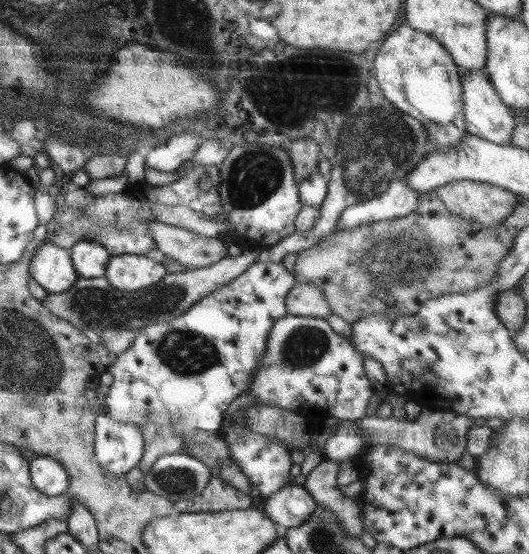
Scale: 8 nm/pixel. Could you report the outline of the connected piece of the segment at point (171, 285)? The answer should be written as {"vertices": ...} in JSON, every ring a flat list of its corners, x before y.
{"vertices":[[251,248,243,250,243,253,237,256,227,255,209,267,192,268,183,271,183,273,168,274,162,281,134,292,112,286,105,277,79,277,73,287,61,293,46,291,47,297,41,303,51,310,51,313,68,321,81,331,85,325,97,333,110,327,129,327,132,330,138,330,146,322,166,322,175,319,179,314,187,311,196,301,207,297,214,289,225,285,228,281,241,275,245,269,255,265,261,249]]}

